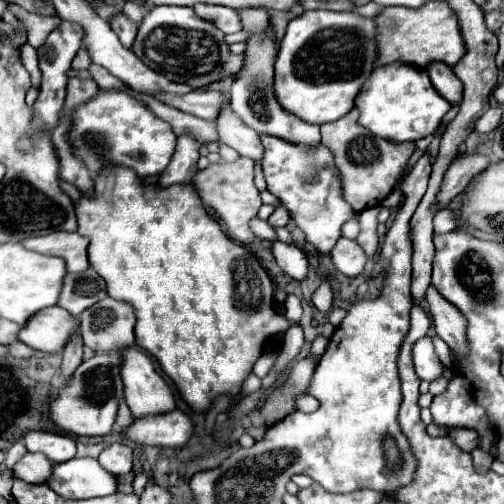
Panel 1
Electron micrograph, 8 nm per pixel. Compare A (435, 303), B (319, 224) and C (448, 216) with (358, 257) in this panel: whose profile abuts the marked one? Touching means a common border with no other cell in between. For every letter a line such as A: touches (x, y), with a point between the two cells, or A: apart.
A: apart
B: touches (334, 245)
C: apart

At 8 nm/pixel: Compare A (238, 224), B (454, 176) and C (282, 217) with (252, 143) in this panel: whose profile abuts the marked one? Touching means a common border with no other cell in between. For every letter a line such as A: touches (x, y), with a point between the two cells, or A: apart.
A: touches (248, 158)
B: apart
C: apart

